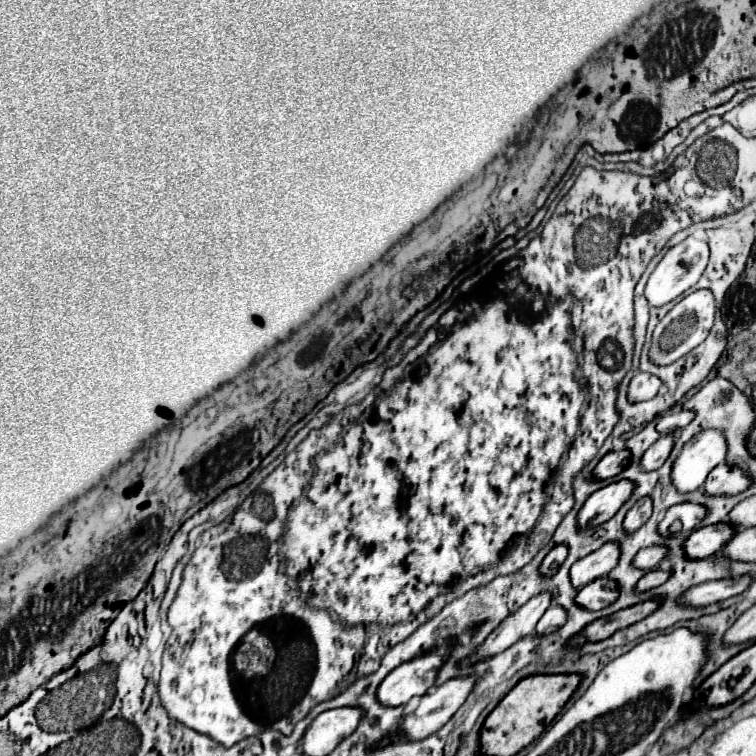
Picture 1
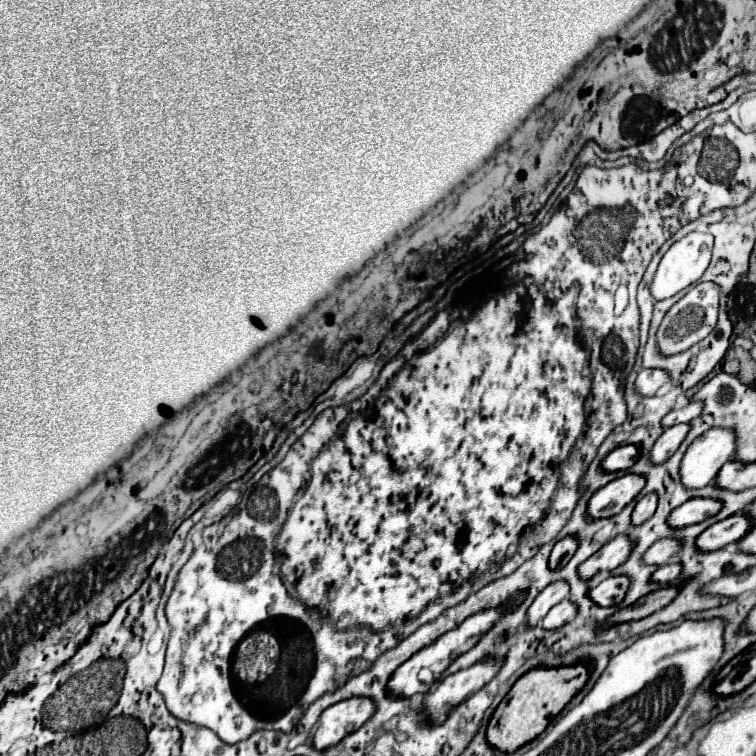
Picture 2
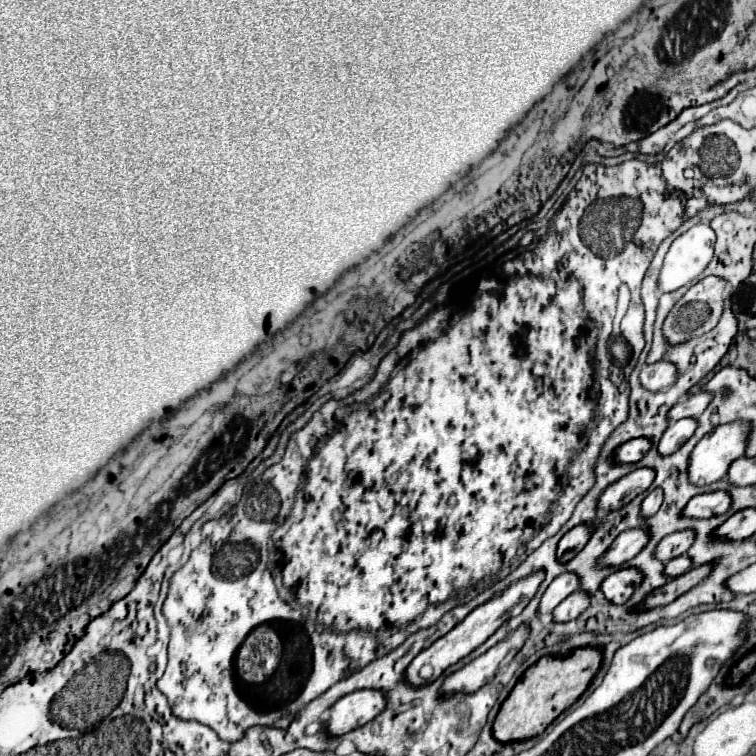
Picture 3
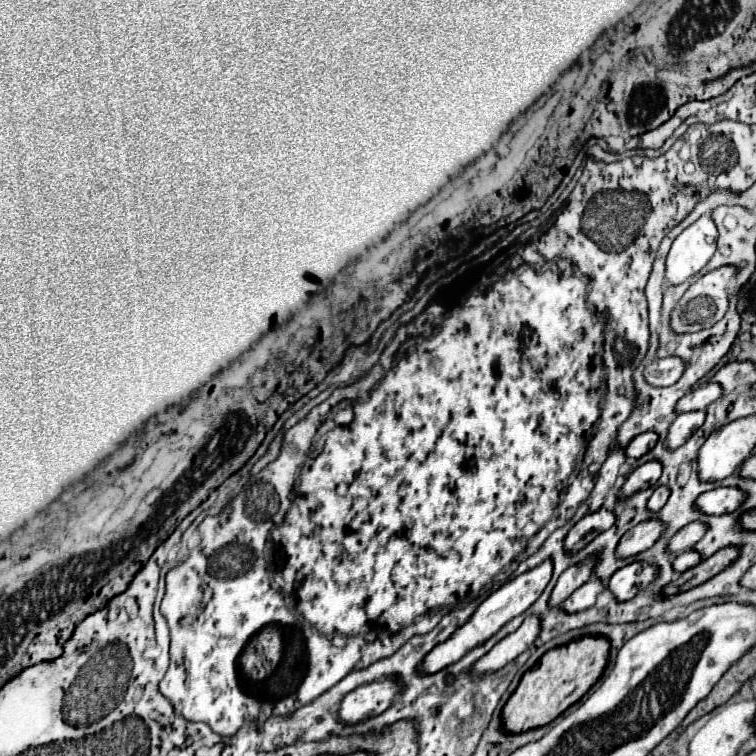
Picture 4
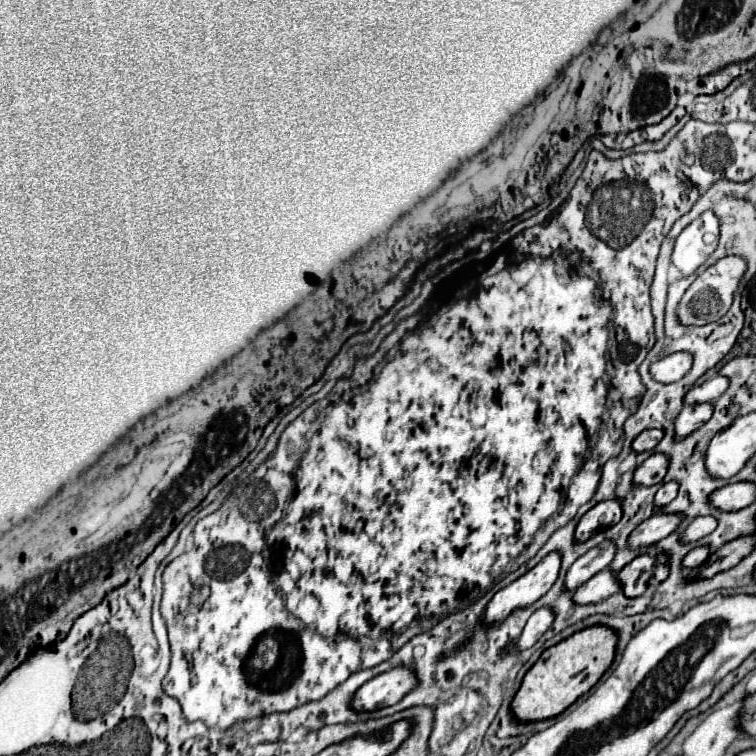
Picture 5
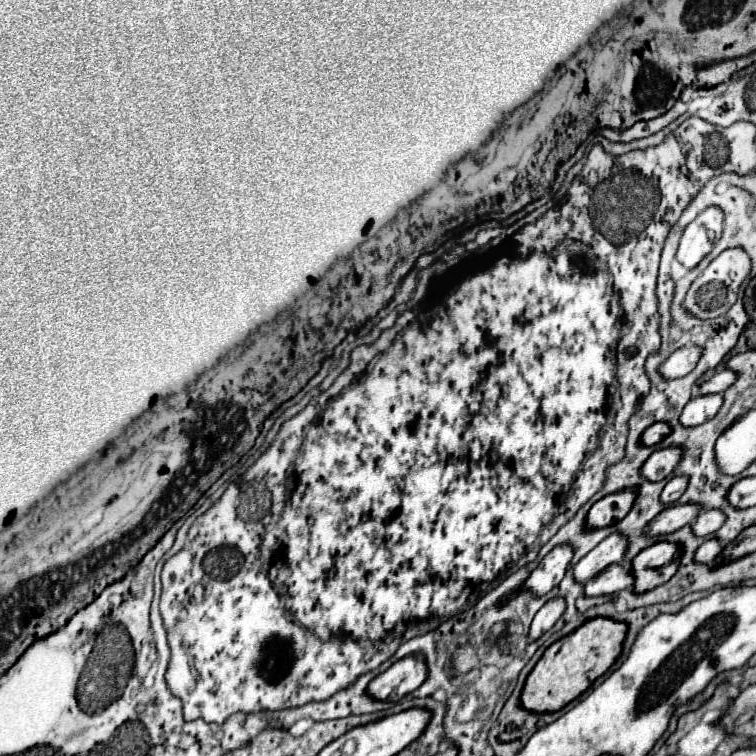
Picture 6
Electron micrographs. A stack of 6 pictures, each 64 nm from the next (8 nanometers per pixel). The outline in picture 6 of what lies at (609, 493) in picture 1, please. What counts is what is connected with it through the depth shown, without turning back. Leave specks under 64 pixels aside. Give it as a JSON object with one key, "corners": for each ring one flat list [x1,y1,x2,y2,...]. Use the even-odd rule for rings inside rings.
{"corners":[[668,446,668,448,654,450,652,456,642,466,642,476,652,482,664,480,666,476,672,474,672,470,680,464,682,458,684,458,684,450,680,446]]}

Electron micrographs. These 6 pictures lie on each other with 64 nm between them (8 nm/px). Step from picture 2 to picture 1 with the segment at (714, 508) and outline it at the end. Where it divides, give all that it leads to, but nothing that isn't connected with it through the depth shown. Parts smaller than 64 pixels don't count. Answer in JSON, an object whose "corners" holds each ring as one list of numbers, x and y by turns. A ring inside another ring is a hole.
{"corners":[[696,502,676,504,676,506,668,508,664,520,660,522,660,534,668,534,668,528,670,528,676,520,682,522,680,534,688,534,688,532,692,532,692,530,704,520,706,514,708,514,708,508,702,506,702,504,696,504]]}

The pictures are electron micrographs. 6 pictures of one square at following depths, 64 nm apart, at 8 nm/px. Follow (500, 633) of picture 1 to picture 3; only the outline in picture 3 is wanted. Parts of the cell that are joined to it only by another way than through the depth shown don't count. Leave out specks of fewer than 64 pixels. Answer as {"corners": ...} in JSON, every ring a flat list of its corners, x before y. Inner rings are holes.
{"corners":[[564,572,560,574,544,592,538,614,548,614,552,612,566,596,570,596,574,590,580,588,580,578,574,572]]}

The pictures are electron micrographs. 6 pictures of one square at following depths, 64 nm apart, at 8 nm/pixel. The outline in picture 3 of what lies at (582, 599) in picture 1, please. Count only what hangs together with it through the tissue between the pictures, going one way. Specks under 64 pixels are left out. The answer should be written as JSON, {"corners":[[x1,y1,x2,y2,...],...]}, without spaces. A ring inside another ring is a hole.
{"corners":[[618,568,602,582,602,592,612,604,624,604,642,580,644,574,638,568]]}

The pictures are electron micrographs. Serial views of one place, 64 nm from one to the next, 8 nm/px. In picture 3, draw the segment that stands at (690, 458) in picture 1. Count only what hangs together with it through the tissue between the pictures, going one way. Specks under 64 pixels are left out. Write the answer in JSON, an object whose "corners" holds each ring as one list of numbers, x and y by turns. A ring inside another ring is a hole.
{"corners":[[736,420,716,426,692,450,688,476,692,484,712,484,728,474,734,460,742,458,752,434,752,424]]}

